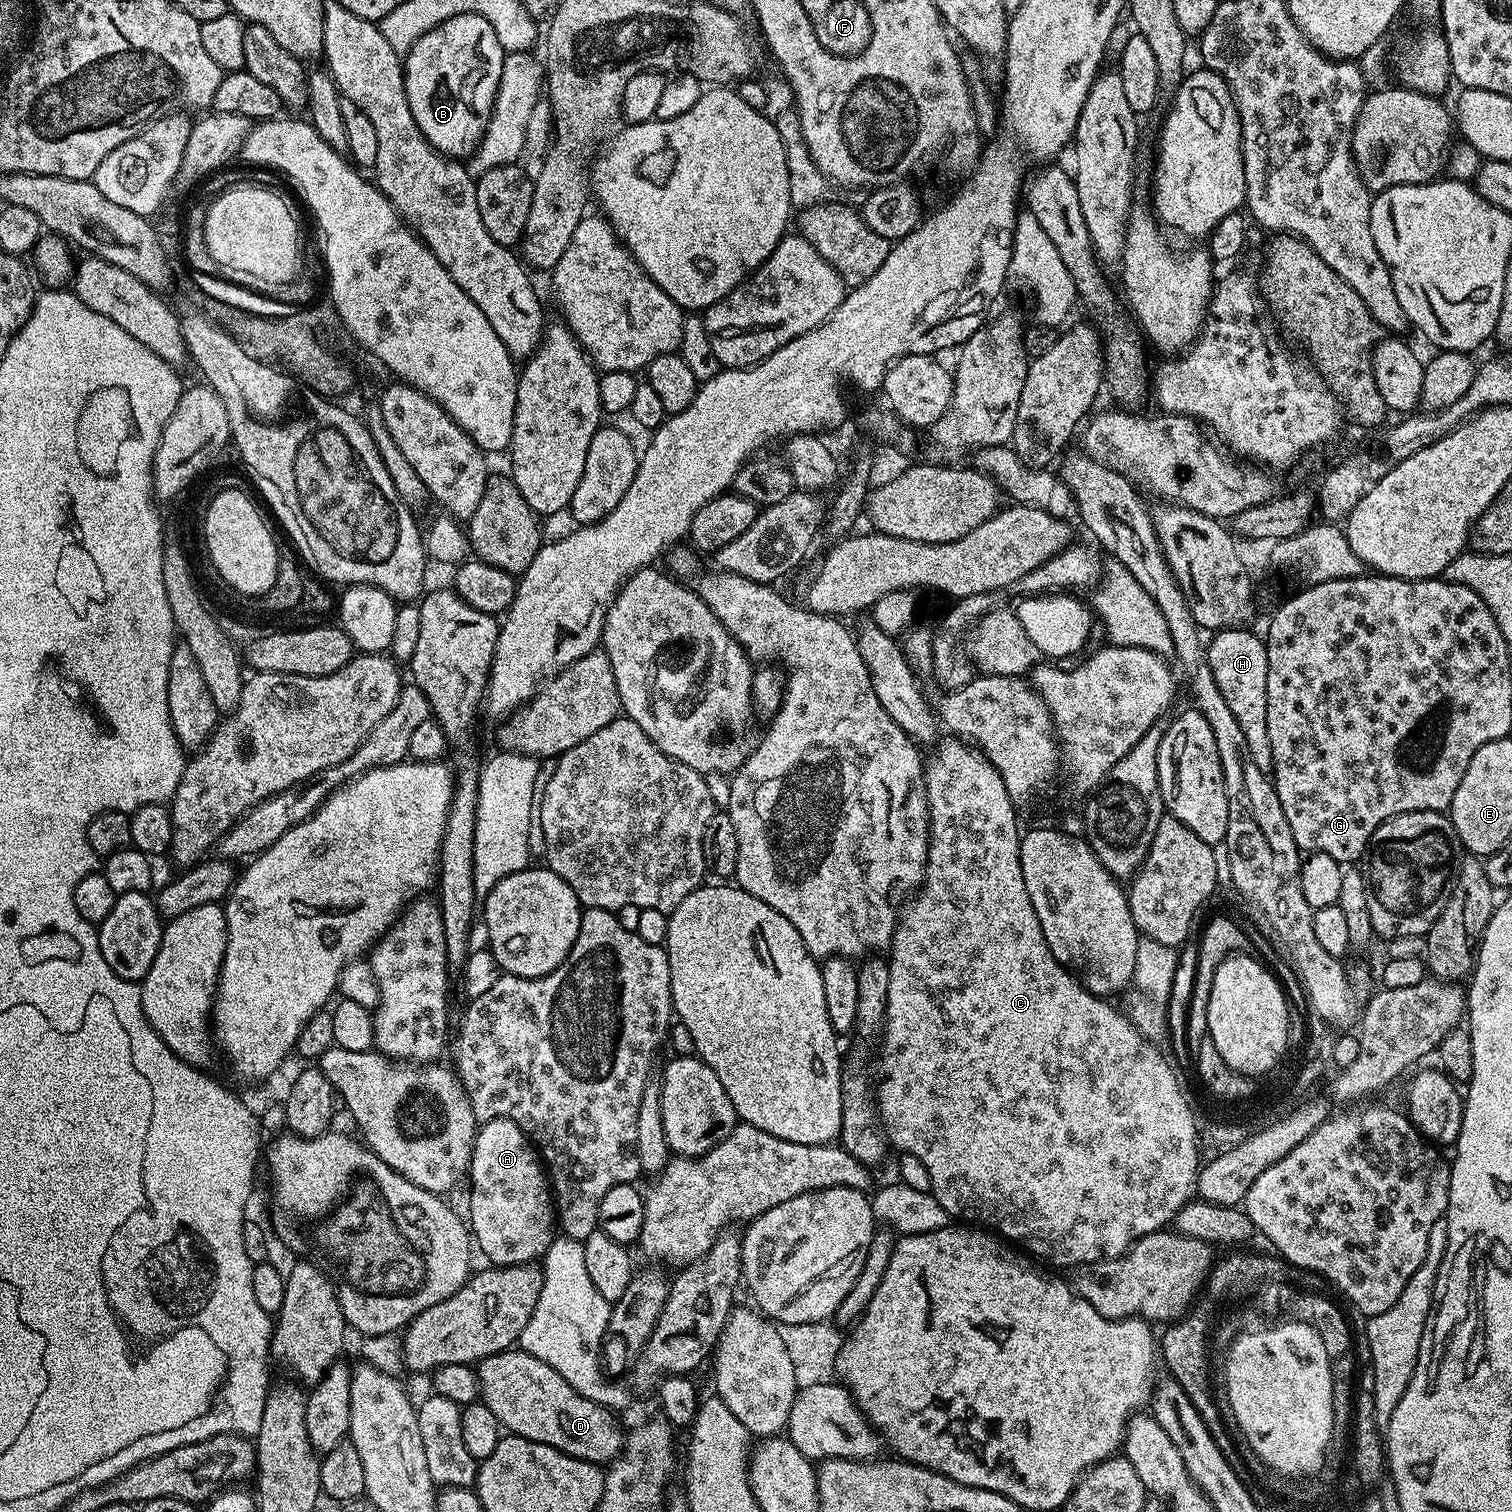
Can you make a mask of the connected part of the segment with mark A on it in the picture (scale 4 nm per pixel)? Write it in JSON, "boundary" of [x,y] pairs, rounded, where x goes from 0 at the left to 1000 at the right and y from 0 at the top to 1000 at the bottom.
{"boundary":[[[327,739],[315,745],[309,780],[312,780],[312,789],[308,807],[317,830],[318,828],[323,837],[351,836],[362,829],[369,812],[366,788],[350,749],[346,749],[343,742]]]}

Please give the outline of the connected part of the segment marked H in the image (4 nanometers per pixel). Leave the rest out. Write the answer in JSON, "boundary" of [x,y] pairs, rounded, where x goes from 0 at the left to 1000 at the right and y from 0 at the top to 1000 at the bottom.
{"boundary":[[[825,415],[811,415],[804,419],[804,421],[799,423],[799,437],[800,443],[803,443],[803,451],[811,462],[811,467],[819,475],[821,480],[821,486],[824,487],[824,493],[827,493],[827,501],[832,509],[837,511],[841,510],[840,499],[840,483],[837,481],[837,446],[839,445],[839,427]]]}

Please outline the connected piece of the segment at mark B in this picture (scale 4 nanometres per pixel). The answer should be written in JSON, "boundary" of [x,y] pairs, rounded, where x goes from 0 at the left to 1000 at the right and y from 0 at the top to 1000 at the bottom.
{"boundary":[[[312,8],[303,9],[279,22],[267,38],[271,75],[274,75],[274,81],[284,97],[293,103],[309,104],[314,101],[325,77],[334,36],[327,17],[318,9]]]}

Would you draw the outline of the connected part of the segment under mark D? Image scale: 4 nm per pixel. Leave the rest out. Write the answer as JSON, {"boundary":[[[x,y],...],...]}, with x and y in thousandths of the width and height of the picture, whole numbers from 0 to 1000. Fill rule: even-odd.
{"boundary":[[[337,893],[324,896],[321,899],[317,900],[314,905],[315,913],[317,913],[317,925],[321,930],[324,930],[327,938],[329,938],[331,945],[335,946],[339,950],[351,951],[353,954],[358,954],[372,959],[383,966],[387,966],[391,968],[401,969],[410,962],[413,948],[410,947],[410,942],[407,940],[408,935],[404,931],[399,931],[396,927],[390,927],[390,925],[385,925],[369,906],[361,903],[353,896],[346,893]]]}

